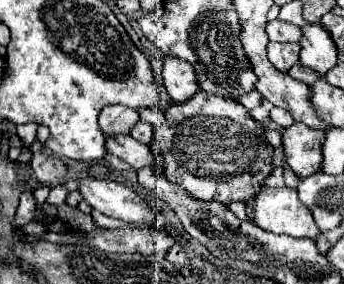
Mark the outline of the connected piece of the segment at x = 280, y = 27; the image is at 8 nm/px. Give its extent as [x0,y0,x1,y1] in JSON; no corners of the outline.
[266,20,302,42]

